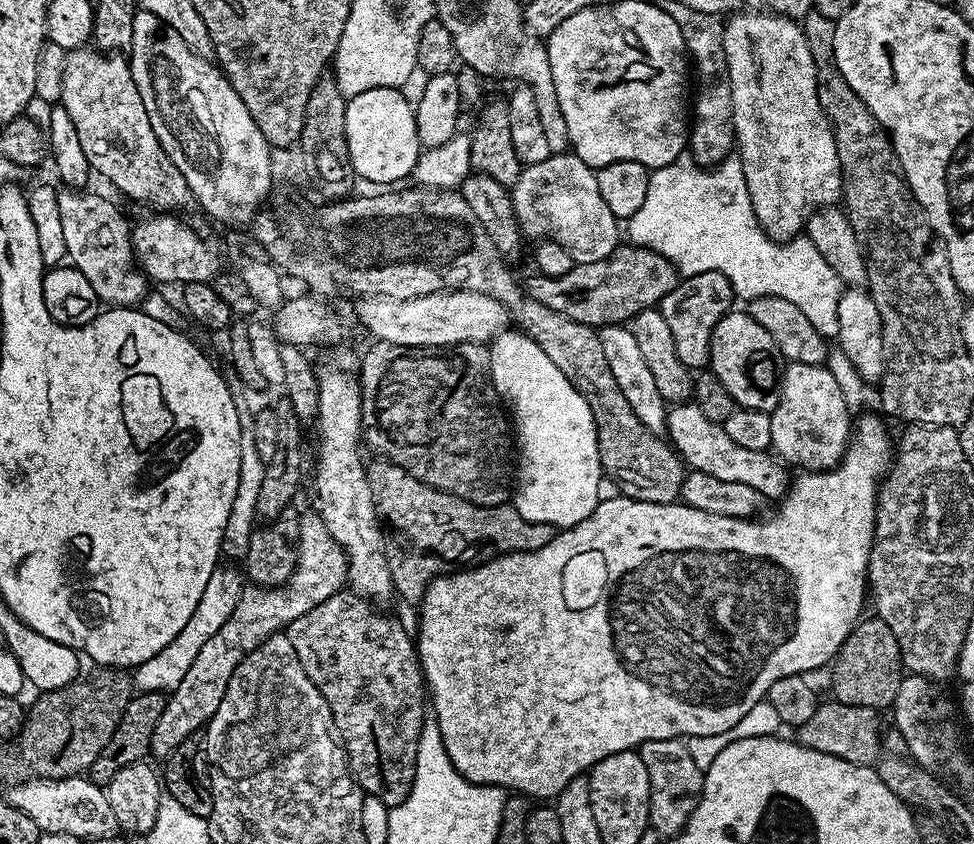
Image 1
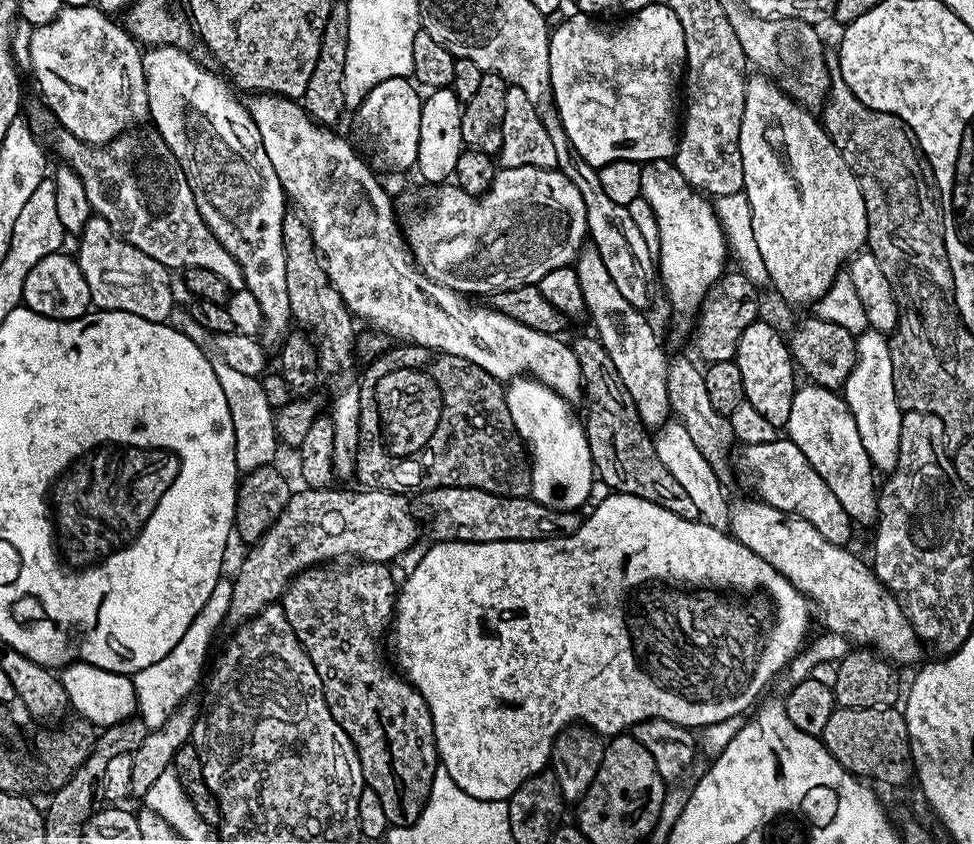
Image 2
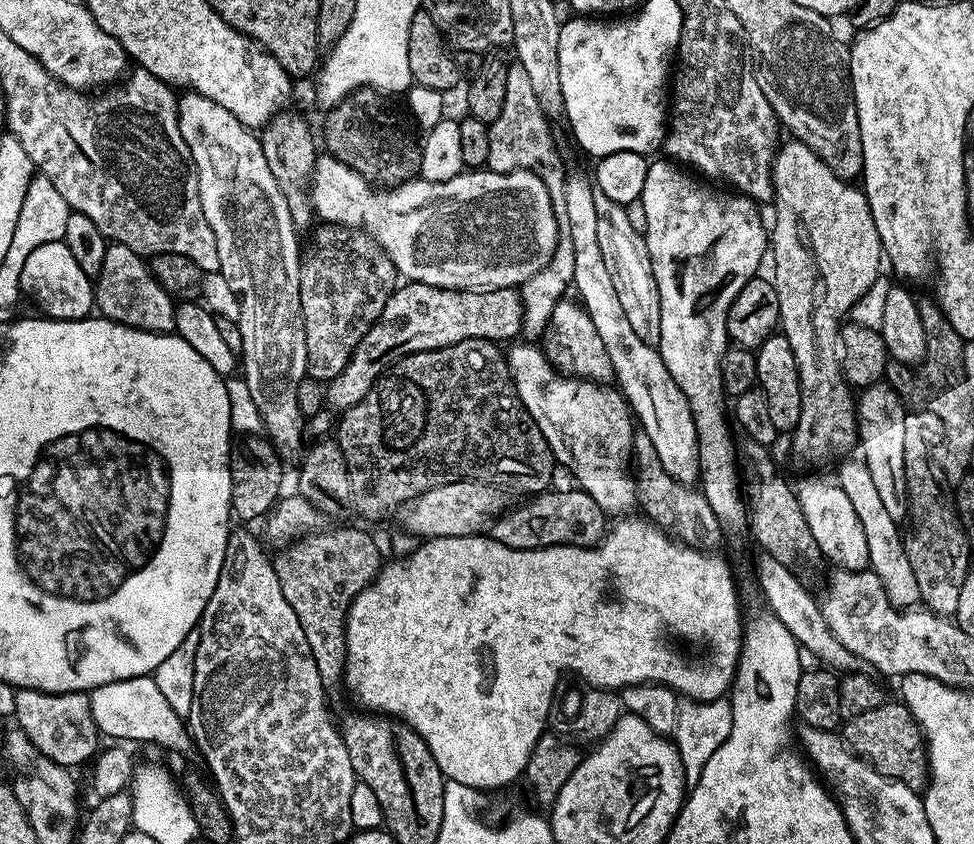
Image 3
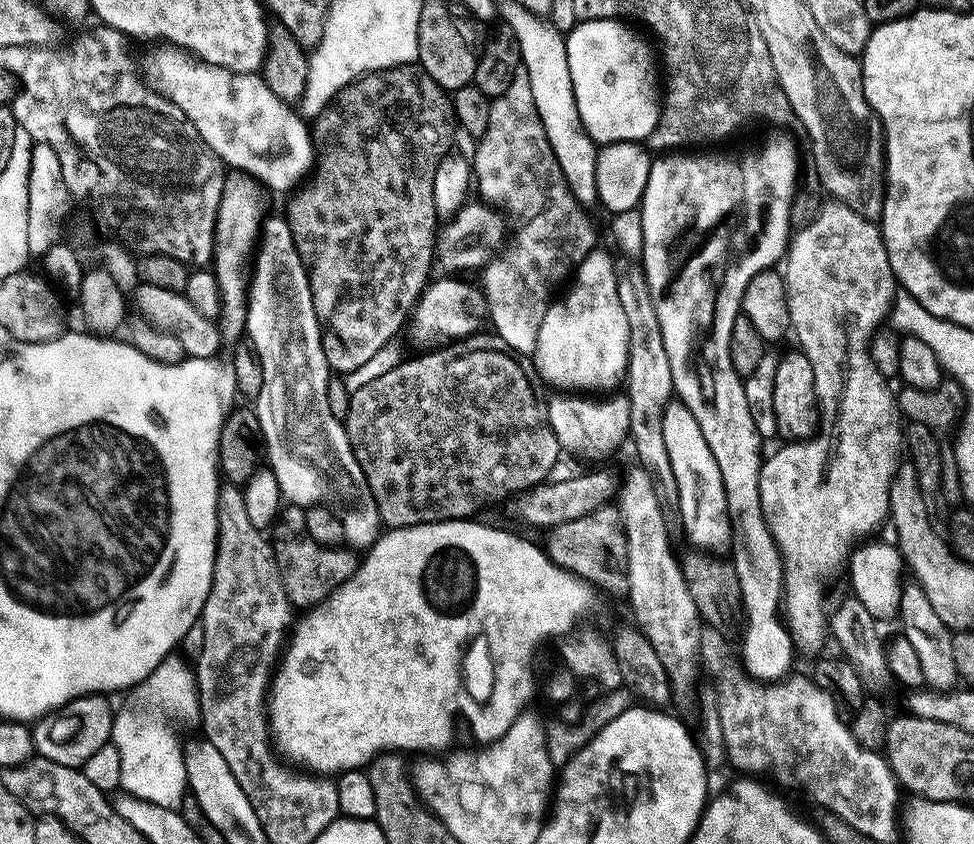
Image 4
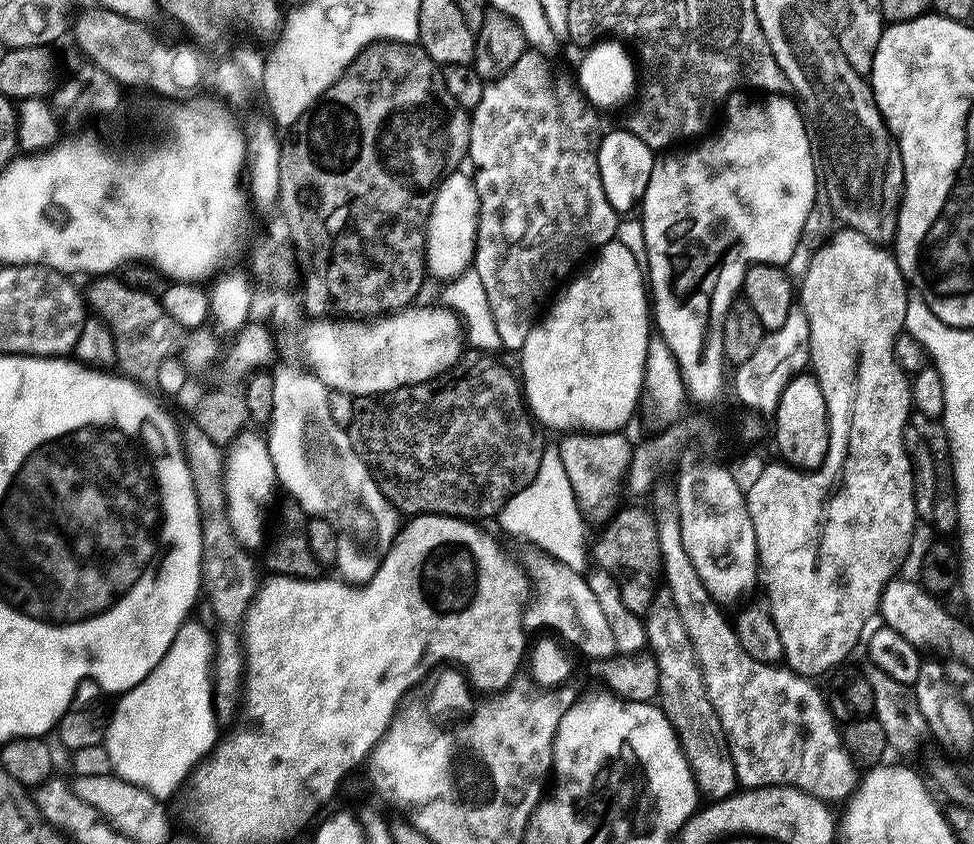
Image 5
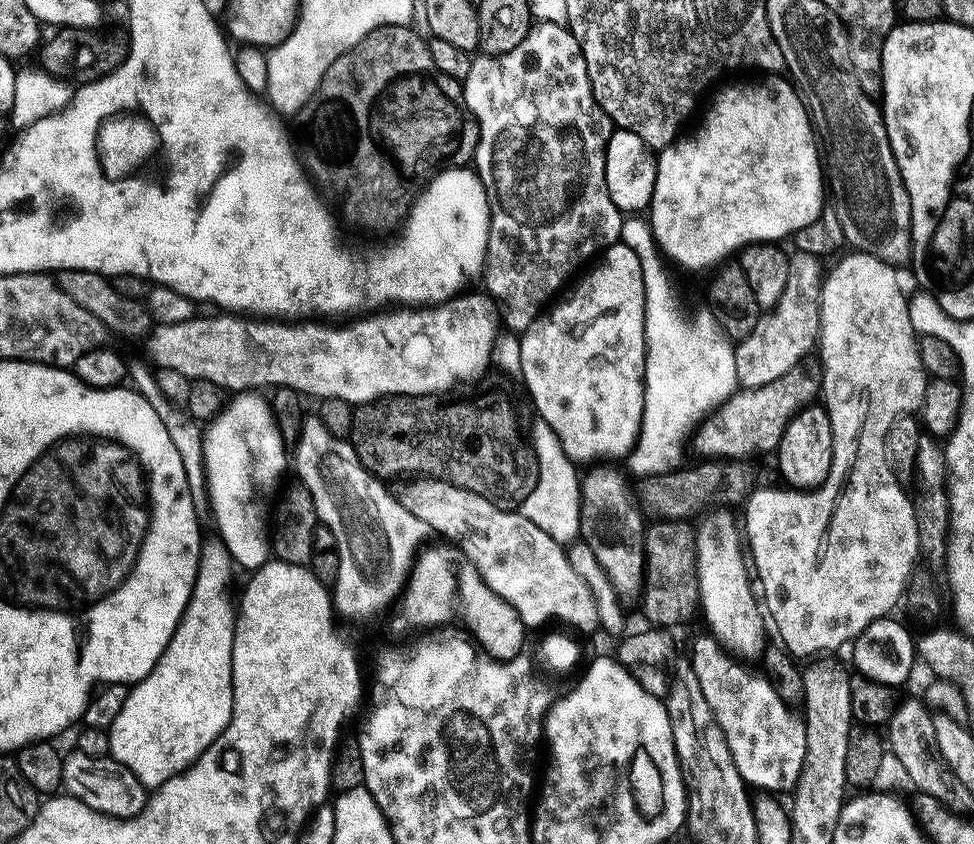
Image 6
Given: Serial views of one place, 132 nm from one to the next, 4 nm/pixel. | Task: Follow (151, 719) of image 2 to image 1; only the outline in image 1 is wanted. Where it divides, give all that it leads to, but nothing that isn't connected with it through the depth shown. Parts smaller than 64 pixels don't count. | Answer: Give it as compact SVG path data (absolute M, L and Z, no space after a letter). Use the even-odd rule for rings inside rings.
M228 562L221 563L214 570L214 574L210 574L210 582L206 582L206 590L203 591L202 598L198 598L198 606L194 609L194 614L190 614L190 622L182 626L182 634L178 634L178 638L174 638L174 642L170 642L166 650L158 650L154 658L142 662L135 668L134 684L140 692L171 694L178 686L178 682L182 682L186 670L190 670L194 657L202 651L202 645L226 623L226 618L230 618L234 606L238 606L240 593L246 587L241 569L231 568L231 566L236 567Z

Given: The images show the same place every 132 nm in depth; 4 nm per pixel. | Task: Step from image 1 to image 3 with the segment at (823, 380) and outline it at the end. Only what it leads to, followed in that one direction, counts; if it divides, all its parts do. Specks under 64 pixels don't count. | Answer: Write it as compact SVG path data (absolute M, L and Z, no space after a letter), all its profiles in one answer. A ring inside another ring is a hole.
M863 459L846 461L840 468L838 482L842 490L846 490L846 498L850 498L850 503L858 513L858 522L862 522L862 530L866 530L870 571L878 574L878 578L886 586L888 597L896 608L903 610L919 605L921 599L918 578L914 578L914 566L910 566L910 558L904 549L901 525L894 518L890 518L890 513L886 511L886 505L883 504L882 497L874 487L874 482L870 479L870 470Z

